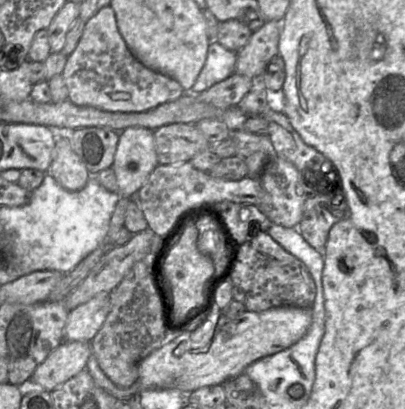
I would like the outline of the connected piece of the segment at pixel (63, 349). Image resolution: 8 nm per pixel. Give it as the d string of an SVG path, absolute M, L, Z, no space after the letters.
M63 341L36 368L30 380L41 389L52 392L86 369L91 355L91 343Z

